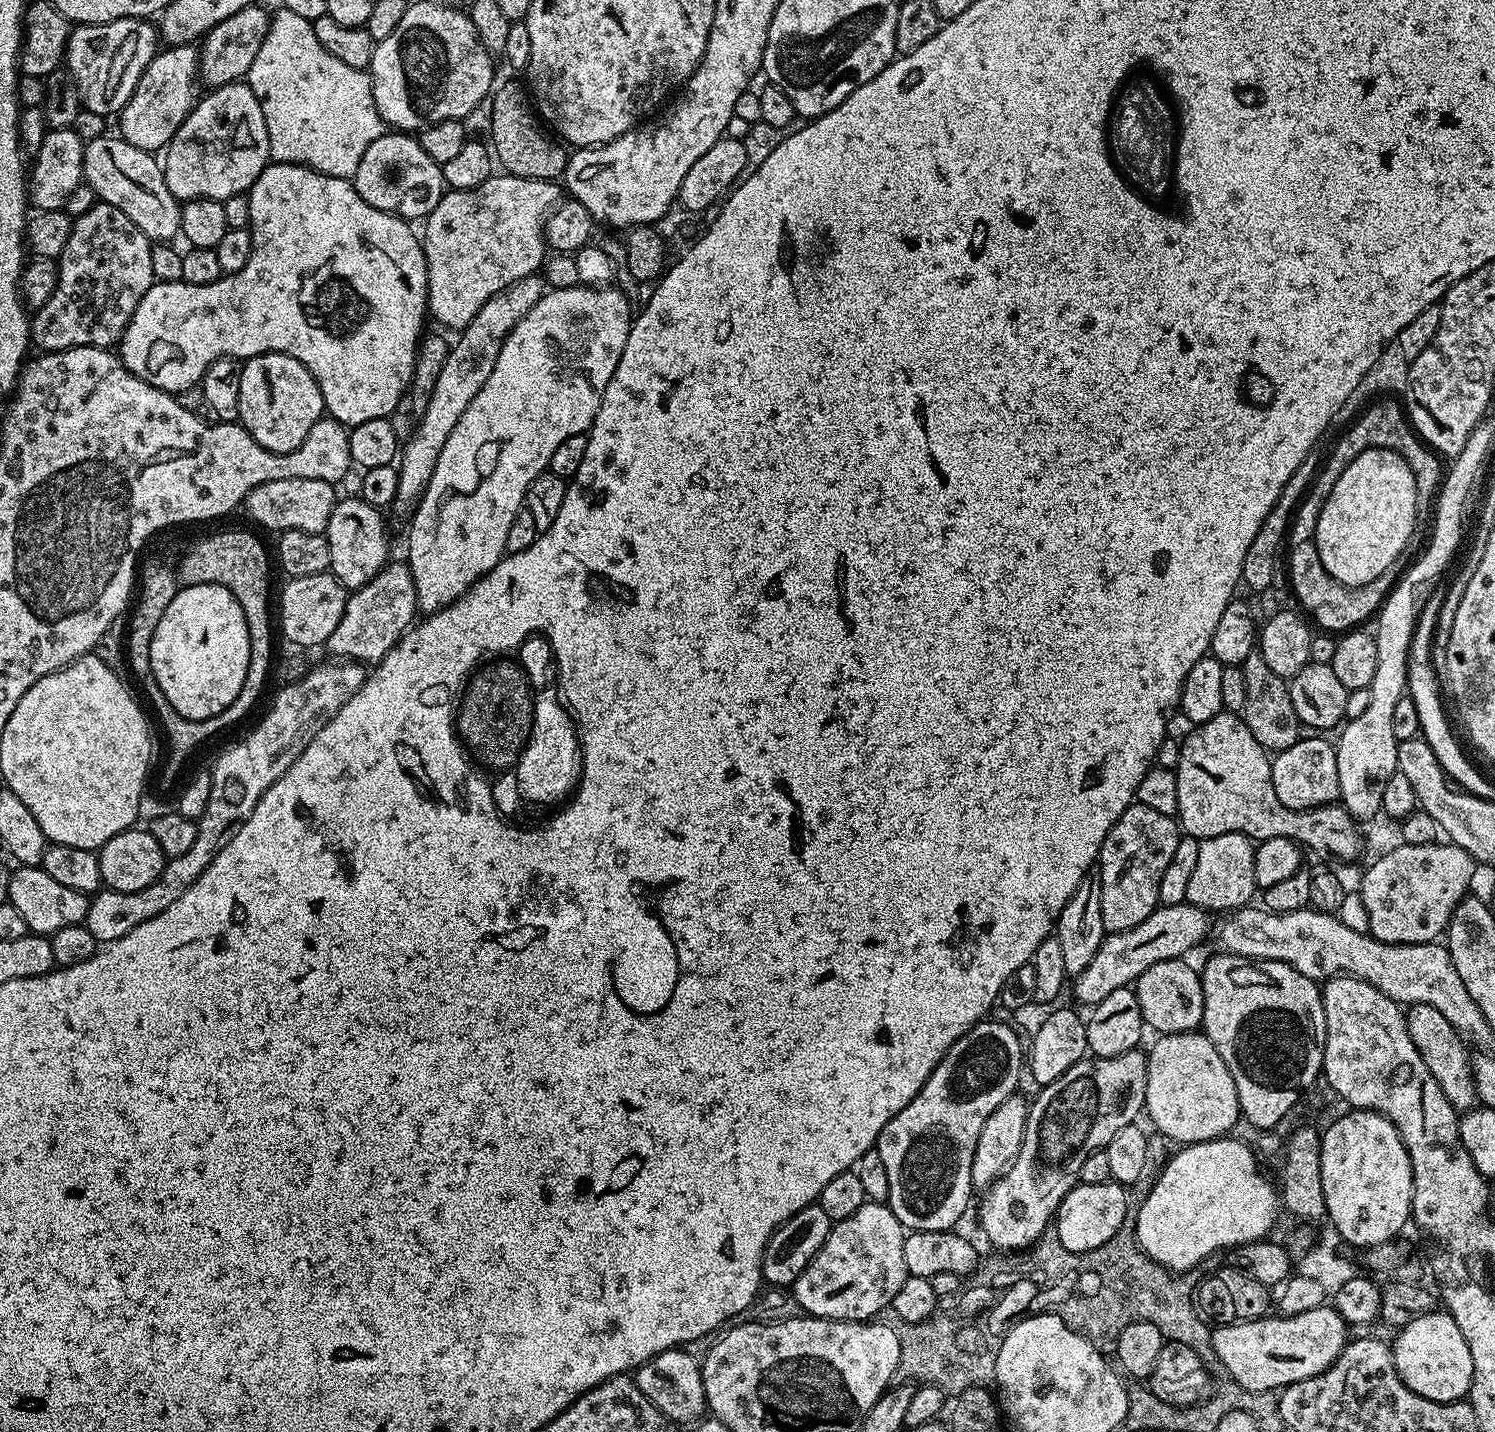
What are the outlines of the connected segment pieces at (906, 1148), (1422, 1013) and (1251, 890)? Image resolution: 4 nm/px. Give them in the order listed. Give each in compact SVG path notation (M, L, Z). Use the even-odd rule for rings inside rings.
M985 1018L971 1028L938 1062L938 1066L926 1078L922 1090L882 1130L876 1140L874 1151L880 1155L890 1177L890 1190L886 1201L889 1208L903 1224L905 1229L921 1232L922 1230L953 1231L956 1223L964 1216L968 1208L968 1199L974 1195L972 1187L972 1163L978 1134L986 1118L1006 1102L1008 1096L1017 1091L1018 1076L1025 1063L1026 1056L1020 1052L1020 1040L1008 1024L999 1024L993 1018Z
M1413 1004L1407 1009L1408 1029L1410 1038L1414 1038L1414 1046L1418 1046L1418 1054L1422 1054L1422 1062L1426 1062L1426 1070L1434 1074L1434 1082L1442 1086L1442 1094L1457 1110L1467 1110L1477 1107L1476 1083L1472 1077L1472 1062L1470 1051L1468 1052L1465 1037L1457 1032L1446 1017L1434 1006L1425 1004Z
M1240 832L1218 834L1209 840L1200 841L1198 862L1186 890L1186 901L1195 908L1209 910L1211 913L1231 913L1253 903L1252 895L1258 892L1254 878L1254 854L1256 844Z

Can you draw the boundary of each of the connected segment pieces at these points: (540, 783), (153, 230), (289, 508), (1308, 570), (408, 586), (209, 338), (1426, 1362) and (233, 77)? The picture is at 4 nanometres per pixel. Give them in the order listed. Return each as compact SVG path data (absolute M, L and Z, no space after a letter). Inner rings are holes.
M544 688L535 693L532 702L532 729L522 754L516 759L516 788L532 804L561 803L575 787L580 769L578 730L571 713L555 691ZM569 790L569 792L568 792ZM560 800L560 801L559 801Z
M103 134L87 141L84 145L84 178L83 183L89 184L94 190L97 201L114 206L142 230L148 239L153 242L172 242L180 236L180 210L181 201L170 194L170 186L166 186L164 169L161 161L146 150L138 150L138 146L130 146L119 135Z
M282 478L274 482L262 482L262 486L254 486L254 490L250 490L250 494L244 500L242 508L243 511L248 511L248 516L254 523L261 524L264 528L273 528L273 533L276 534L291 528L323 534L338 499L336 490L333 485L322 482L318 478Z
M1308 540L1301 545L1291 546L1289 552L1288 576L1292 579L1292 592L1296 595L1297 602L1301 604L1299 607L1313 621L1316 619L1324 627L1321 629L1332 634L1343 634L1363 625L1360 624L1363 620L1369 619L1368 621L1371 621L1380 611L1384 599L1396 587L1397 579L1403 575L1406 569L1405 561L1401 559L1393 567L1392 575L1374 578L1370 590L1365 590L1363 587L1349 588L1347 584L1338 583L1326 570L1326 566L1322 566L1322 558L1312 540Z
M389 562L377 576L366 582L366 586L355 589L345 599L342 618L338 626L334 626L334 634L330 634L326 651L332 658L375 666L404 637L404 633L413 627L417 616L414 578L407 563Z
M279 162L269 163L268 167L262 170L262 174L258 174L256 181L252 183L247 193L250 202L250 218L248 223L252 233L252 249L250 250L250 262L246 262L246 266L242 266L242 270L238 270L238 274L230 274L229 276L221 275L220 279L210 282L209 284L187 284L184 280L175 280L174 282L166 282L161 280L154 282L150 286L150 290L146 290L146 294L142 294L142 302L138 302L138 310L134 310L134 314L130 318L130 322L126 326L124 335L118 341L118 355L124 365L131 370L135 376L142 378L142 382L150 382L150 386L154 386L163 392L173 394L181 394L187 388L195 389L203 380L206 370L214 362L218 362L223 356L228 356L232 360L252 360L255 356L261 356L267 352L281 352L290 358L294 358L298 362L302 362L302 366L306 366L306 370L310 370L310 374L316 379L316 385L320 388L320 393L324 399L324 406L327 415L331 419L336 420L339 424L351 426L353 424L361 424L362 422L370 422L370 418L382 418L383 416L391 417L392 411L400 404L400 399L405 399L406 393L409 391L412 383L412 375L414 374L414 366L416 365L416 348L420 345L420 337L425 331L424 316L429 315L428 310L428 267L426 266L426 258L422 247L422 240L419 235L412 233L413 225L409 221L400 219L399 216L391 216L389 212L378 210L374 206L367 204L358 194L355 183L351 179L343 180L337 176L327 176L321 172L315 172L312 168L306 168L303 164L281 164Z
M1433 1310L1416 1316L1397 1332L1400 1333L1396 1340L1391 1341L1394 1366L1402 1382L1406 1382L1414 1394L1434 1402L1454 1404L1471 1393L1474 1358L1470 1358L1470 1346L1466 1346L1466 1338L1462 1338L1458 1322L1454 1322L1447 1310Z
M253 2L250 6L238 10L238 14L230 14L230 18L218 22L218 26L211 28L202 37L202 43L198 48L199 83L203 87L205 84L205 89L211 90L221 88L223 84L235 84L243 81L247 77L250 66L254 66L254 58L270 30L271 21L269 9L264 9L260 2Z

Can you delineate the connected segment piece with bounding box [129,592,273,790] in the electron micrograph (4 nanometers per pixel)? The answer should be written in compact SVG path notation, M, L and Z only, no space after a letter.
M264 592L264 612L256 612L256 616L252 616L252 612L248 612L248 608L242 608L243 618L245 618L247 622L247 634L250 637L250 663L247 667L246 679L238 692L238 696L234 698L234 702L232 702L222 714L211 716L208 719L187 719L185 716L178 714L178 712L174 710L174 706L171 706L166 700L166 696L162 693L162 690L159 689L157 680L154 678L150 666L145 665L144 653L133 653L129 655L129 657L135 660L135 664L129 668L131 675L136 676L139 684L146 692L146 696L160 720L168 744L168 762L164 768L164 772L160 776L160 782L158 784L160 789L168 790L171 788L180 768L192 750L222 730L244 719L257 704L262 694L266 678L270 676L273 663L272 628L270 626L270 621L272 620L271 612L272 592Z

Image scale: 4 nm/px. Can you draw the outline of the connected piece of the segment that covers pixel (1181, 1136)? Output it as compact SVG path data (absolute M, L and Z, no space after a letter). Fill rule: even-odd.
M1203 1031L1183 1032L1182 1034L1160 1034L1155 1037L1152 1049L1147 1049L1148 1069L1146 1070L1146 1098L1144 1106L1146 1116L1168 1140L1177 1140L1177 1145L1201 1144L1207 1140L1227 1137L1233 1131L1235 1122L1241 1117L1238 1090L1222 1054L1214 1050L1214 1042Z

